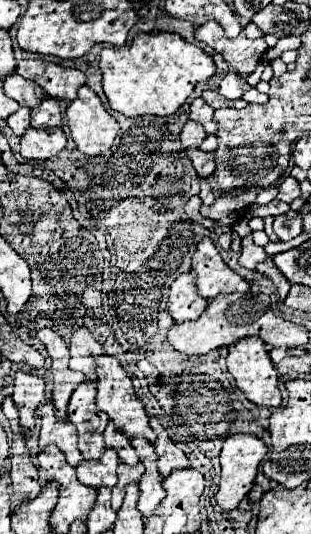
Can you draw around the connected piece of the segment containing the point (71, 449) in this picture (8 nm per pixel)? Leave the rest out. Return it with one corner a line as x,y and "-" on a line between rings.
47,402
41,408
41,436
39,436
41,450
47,444
57,444
71,466
77,466
81,462
81,452
77,448
77,430
69,420
55,418
51,402

